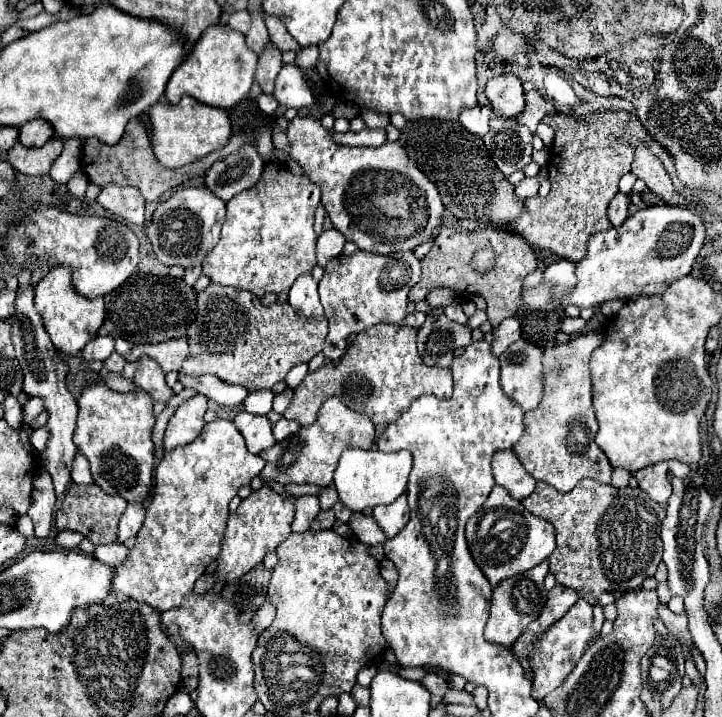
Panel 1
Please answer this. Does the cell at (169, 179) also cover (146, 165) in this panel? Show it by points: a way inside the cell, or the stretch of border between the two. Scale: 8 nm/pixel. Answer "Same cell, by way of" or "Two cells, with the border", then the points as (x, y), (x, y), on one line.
Same cell, by way of (156, 178)

